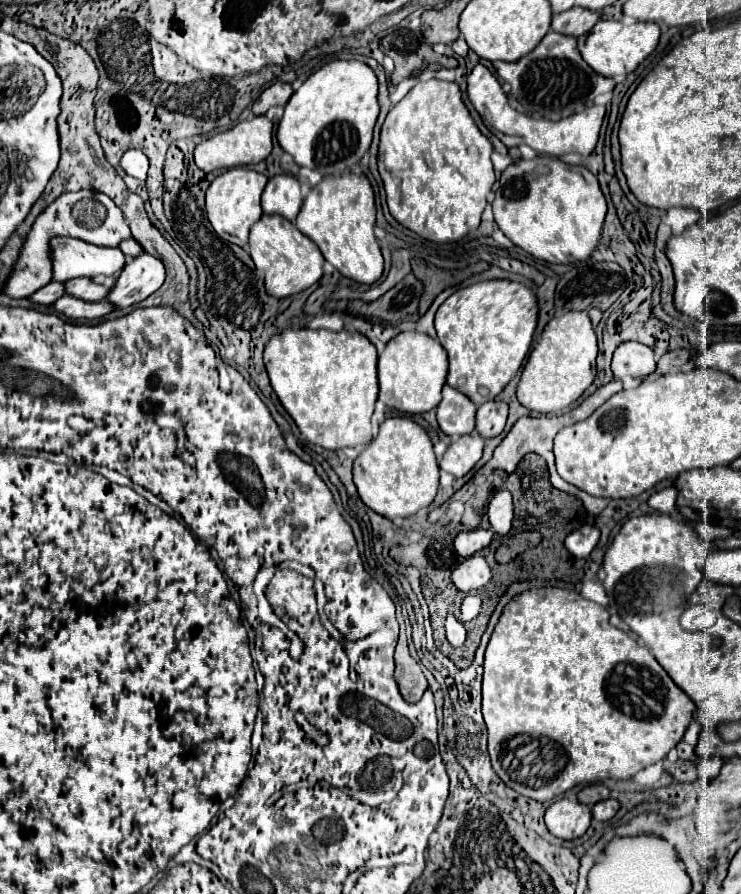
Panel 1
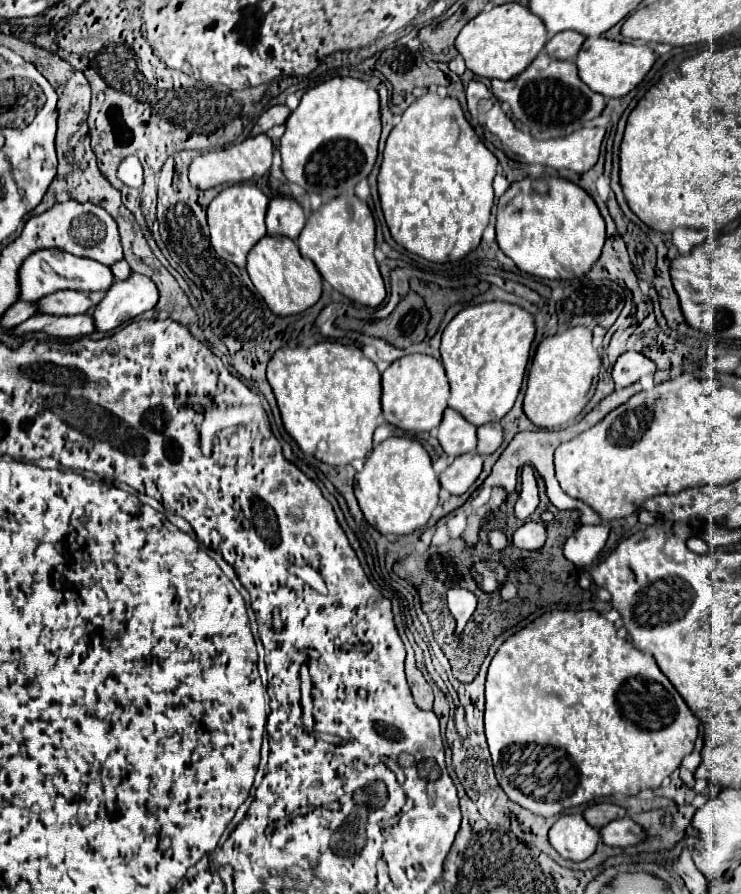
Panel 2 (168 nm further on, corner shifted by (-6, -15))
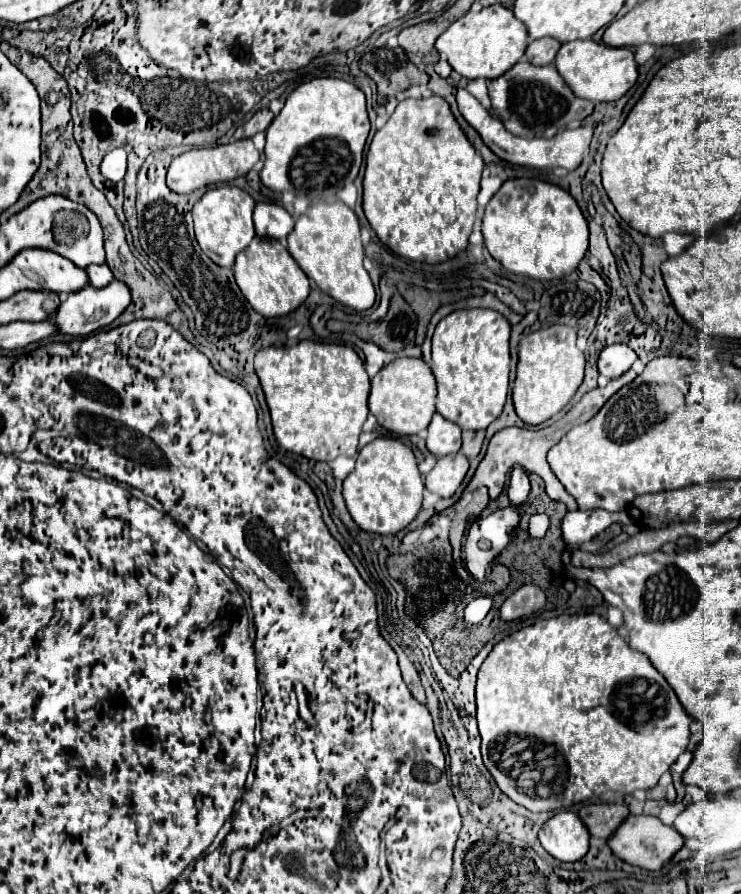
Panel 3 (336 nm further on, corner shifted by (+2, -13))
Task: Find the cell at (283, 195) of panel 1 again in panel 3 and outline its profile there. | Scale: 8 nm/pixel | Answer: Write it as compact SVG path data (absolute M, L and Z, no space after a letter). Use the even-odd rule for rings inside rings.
M262 201L254 207L256 235L284 239L294 229L294 217L274 201Z

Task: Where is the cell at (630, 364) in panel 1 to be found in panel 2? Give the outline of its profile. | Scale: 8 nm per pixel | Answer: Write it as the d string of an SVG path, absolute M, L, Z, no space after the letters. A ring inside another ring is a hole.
M626 351L614 363L612 379L616 387L628 387L630 383L636 383L642 375L648 375L654 371L656 371L656 365L648 357L636 351Z

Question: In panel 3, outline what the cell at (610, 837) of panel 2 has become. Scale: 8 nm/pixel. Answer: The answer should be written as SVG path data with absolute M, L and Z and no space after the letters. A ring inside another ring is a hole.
M628 815L624 823L612 833L612 837L606 841L612 853L626 863L638 865L648 871L658 871L678 849L684 845L684 839L680 833L676 833L674 827L664 825L658 817L650 815Z

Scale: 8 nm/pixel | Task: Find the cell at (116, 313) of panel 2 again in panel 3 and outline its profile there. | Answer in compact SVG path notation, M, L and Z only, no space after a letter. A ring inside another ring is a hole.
M112 281L106 287L84 287L78 293L70 293L56 315L56 325L60 325L60 333L68 333L68 335L76 335L76 337L86 337L106 325L110 325L118 315L124 313L124 309L132 303L132 293L128 289L128 285L124 281Z

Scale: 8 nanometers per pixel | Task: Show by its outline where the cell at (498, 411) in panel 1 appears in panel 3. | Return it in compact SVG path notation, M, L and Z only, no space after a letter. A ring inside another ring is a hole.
M462 431L462 453L472 459L480 453L486 431Z

